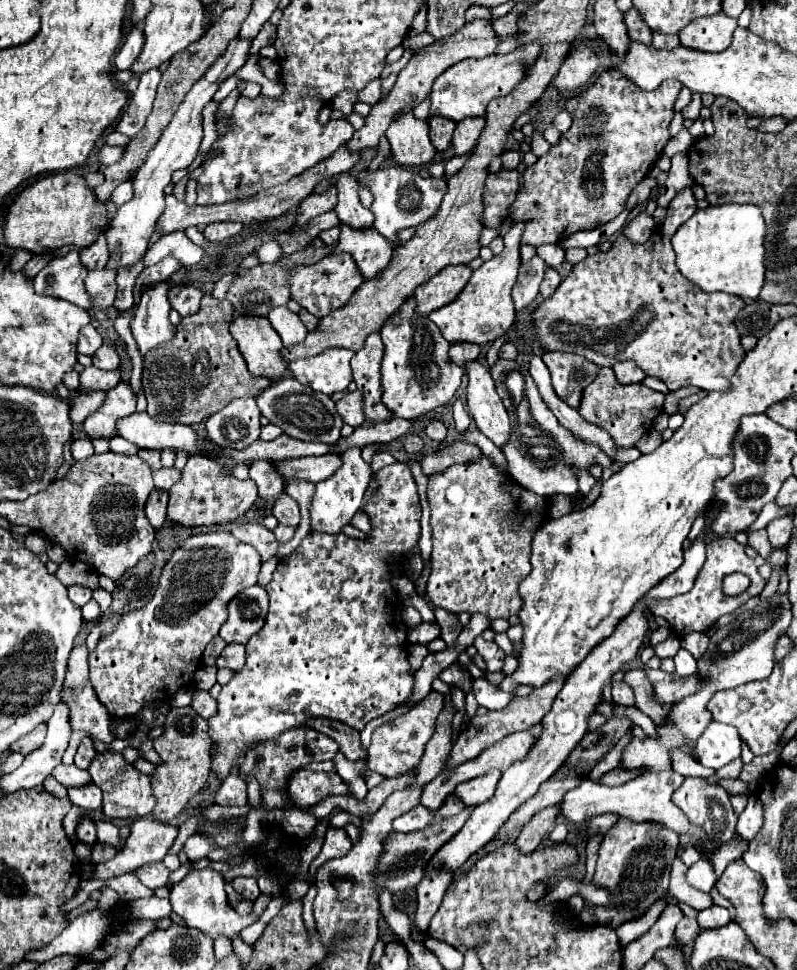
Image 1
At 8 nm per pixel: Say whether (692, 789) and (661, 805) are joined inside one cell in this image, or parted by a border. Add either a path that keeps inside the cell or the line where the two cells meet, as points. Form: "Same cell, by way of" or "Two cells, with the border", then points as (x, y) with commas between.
Two cells, with the border (686, 778), (682, 786), (674, 791), (672, 801), (685, 813), (689, 822), (692, 822), (695, 826), (700, 826), (705, 831), (707, 838)

